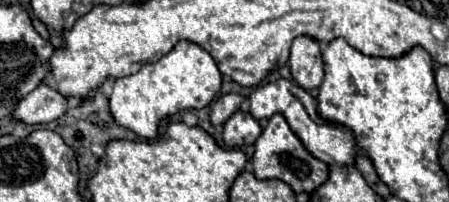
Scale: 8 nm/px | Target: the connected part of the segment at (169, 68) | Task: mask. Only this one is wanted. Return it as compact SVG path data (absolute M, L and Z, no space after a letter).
M180 41L168 55L152 65L142 65L138 73L116 79L110 95L110 113L118 125L134 131L140 137L154 139L164 117L186 109L206 107L220 91L220 71L212 57L196 43Z

